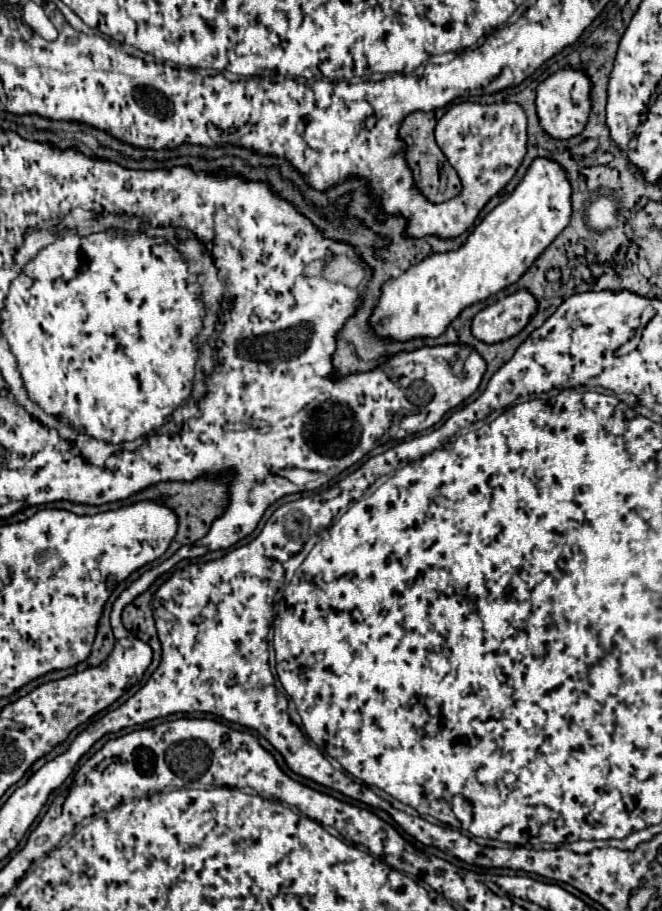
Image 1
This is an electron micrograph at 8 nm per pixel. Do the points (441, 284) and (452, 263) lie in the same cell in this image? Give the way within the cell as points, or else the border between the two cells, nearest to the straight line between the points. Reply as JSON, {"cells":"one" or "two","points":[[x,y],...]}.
{"cells":"one","points":[[444,273]]}

